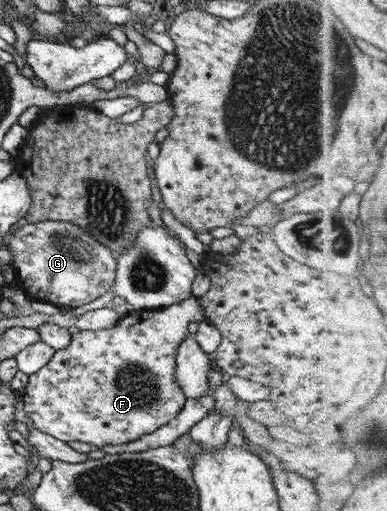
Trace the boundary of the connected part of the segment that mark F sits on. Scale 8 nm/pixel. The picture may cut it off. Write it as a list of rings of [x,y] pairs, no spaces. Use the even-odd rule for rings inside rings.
[[[189,297],[161,309],[135,310],[109,328],[72,333],[63,349],[54,350],[49,363],[28,376],[21,394],[27,419],[35,429],[63,443],[81,441],[96,446],[127,443],[165,425],[186,400],[173,379],[174,357],[176,347],[188,335],[187,325],[206,321],[199,303],[197,298]]]

